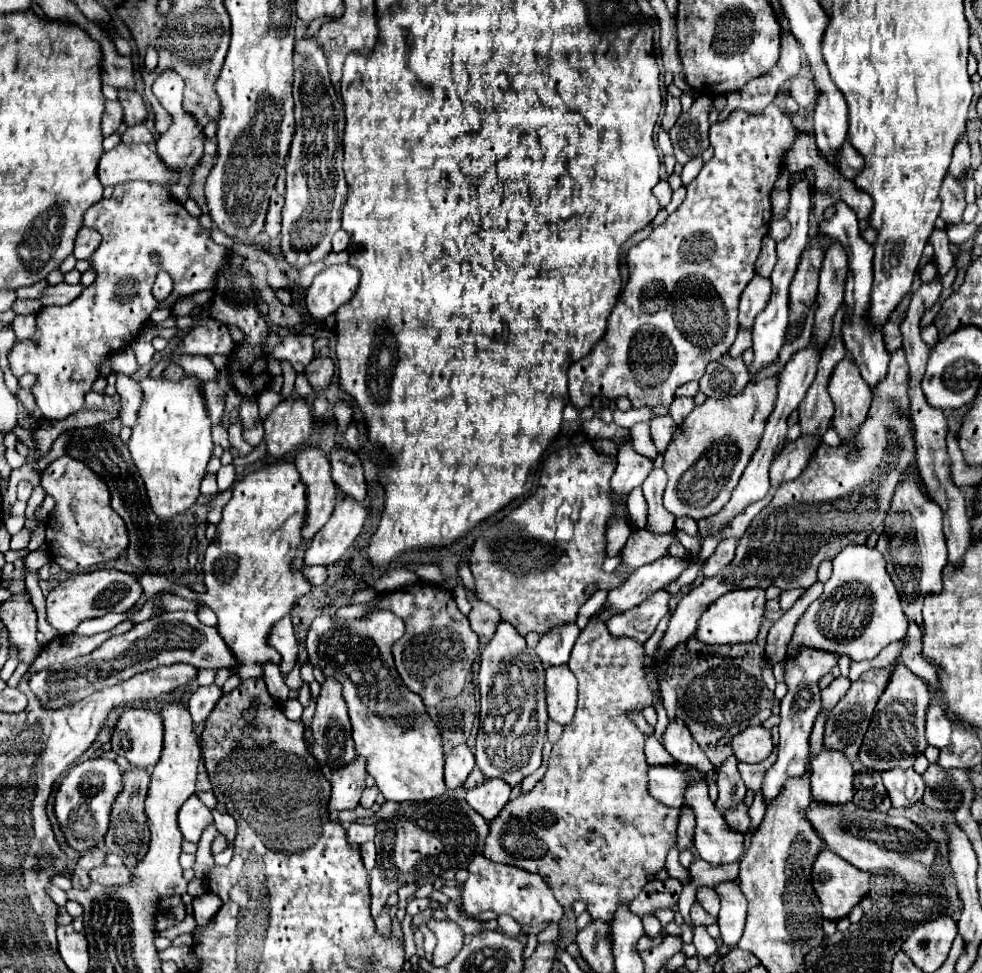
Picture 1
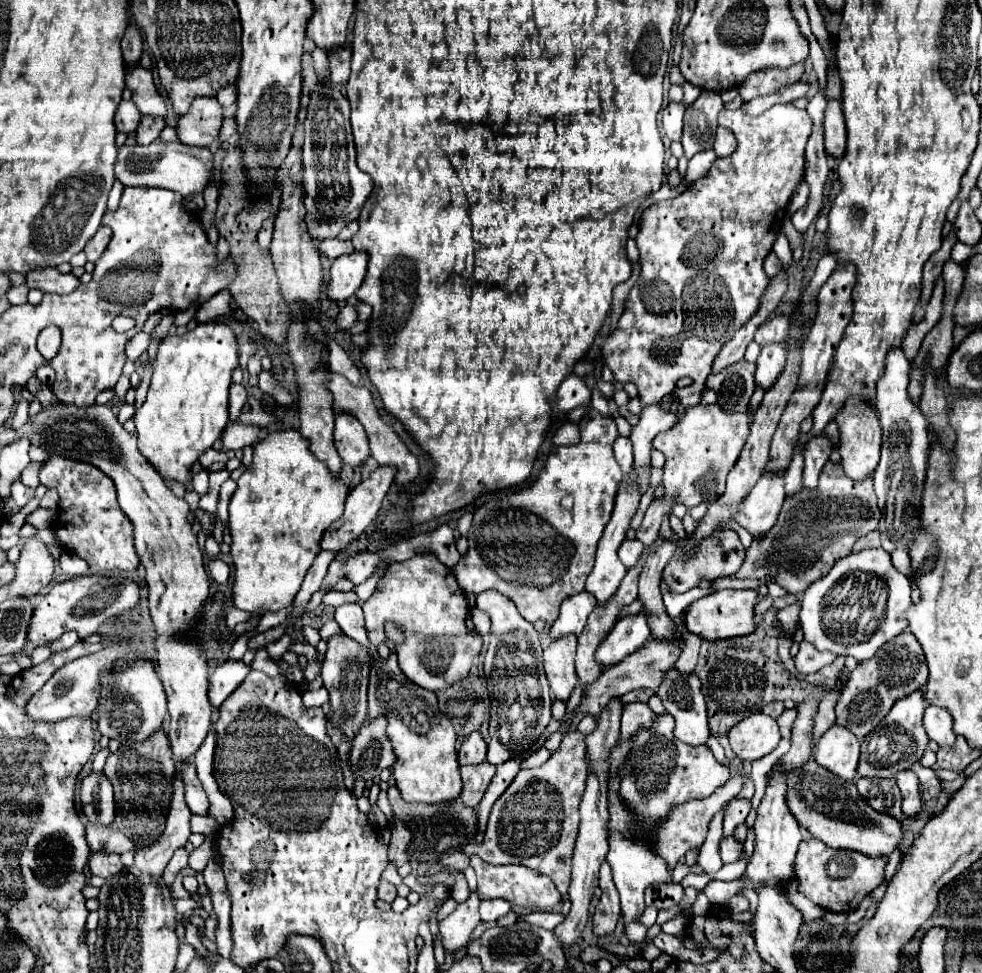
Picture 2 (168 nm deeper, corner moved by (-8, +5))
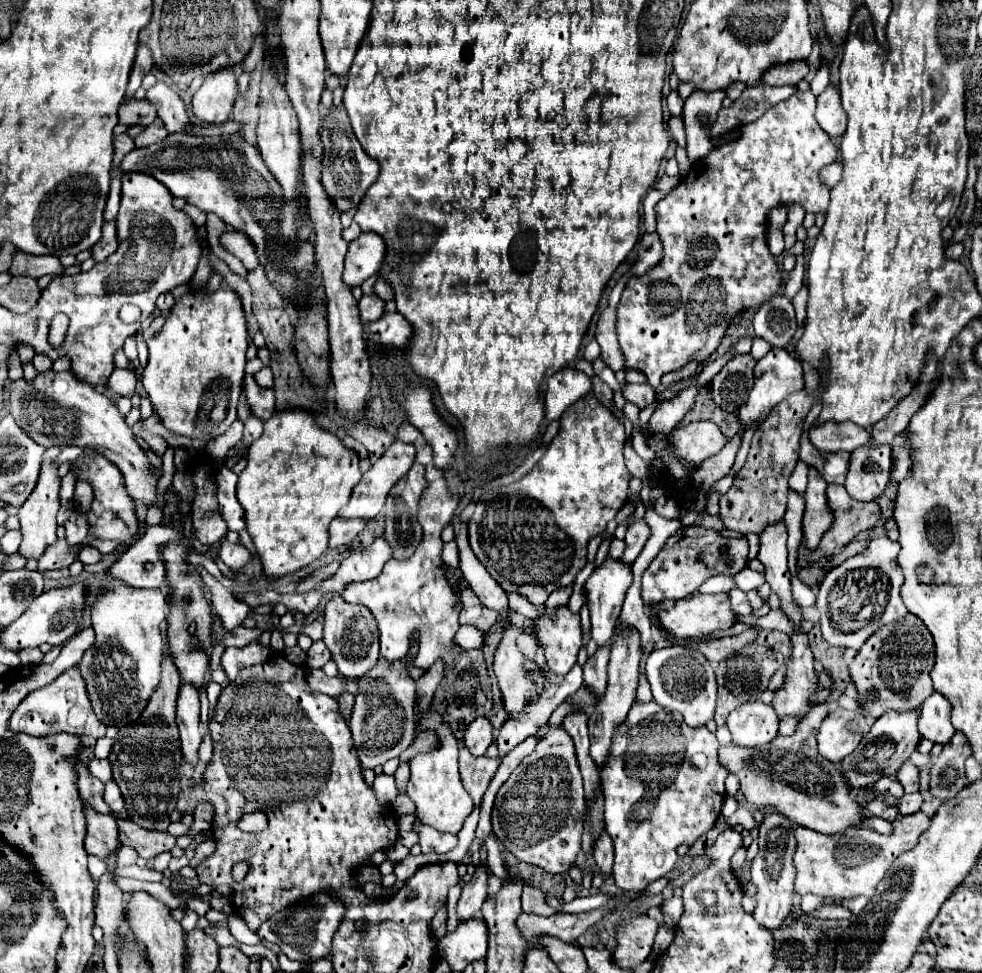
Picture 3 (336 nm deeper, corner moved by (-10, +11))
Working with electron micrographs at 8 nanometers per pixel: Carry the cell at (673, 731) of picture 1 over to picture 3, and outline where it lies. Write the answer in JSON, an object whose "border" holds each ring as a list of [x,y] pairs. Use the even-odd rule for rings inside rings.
{"border":[[[668,647],[652,651],[646,659],[646,675],[652,685],[652,695],[660,705],[680,711],[690,727],[704,725],[714,717],[716,709],[716,675],[710,661],[692,647]]]}

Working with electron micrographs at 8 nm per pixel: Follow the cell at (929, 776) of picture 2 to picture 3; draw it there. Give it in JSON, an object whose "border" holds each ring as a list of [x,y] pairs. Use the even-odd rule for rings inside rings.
{"border":[[[906,761],[898,773],[896,779],[900,781],[900,785],[904,787],[904,793],[914,793],[918,791],[918,767],[914,767],[910,761]]]}

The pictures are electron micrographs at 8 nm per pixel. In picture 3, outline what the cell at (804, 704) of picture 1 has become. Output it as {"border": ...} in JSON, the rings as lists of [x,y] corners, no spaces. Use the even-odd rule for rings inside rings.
{"border":[[[766,813],[764,821],[760,825],[760,837],[758,837],[760,851],[752,859],[752,883],[758,887],[758,905],[754,909],[754,917],[760,925],[768,929],[776,929],[782,925],[786,915],[792,907],[792,893],[794,893],[794,865],[792,855],[796,847],[796,839],[790,829],[790,821],[780,813]]]}

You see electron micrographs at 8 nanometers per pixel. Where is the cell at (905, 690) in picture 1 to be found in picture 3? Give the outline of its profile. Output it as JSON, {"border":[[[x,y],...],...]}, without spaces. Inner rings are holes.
{"border":[[[908,711],[908,713],[884,713],[872,725],[870,733],[856,747],[856,751],[850,753],[848,757],[844,757],[844,761],[840,761],[840,769],[844,769],[844,779],[848,781],[848,787],[850,789],[864,789],[864,787],[876,783],[880,777],[896,775],[896,771],[900,769],[900,765],[918,747],[920,733],[918,733],[916,721],[918,721],[916,711]]]}

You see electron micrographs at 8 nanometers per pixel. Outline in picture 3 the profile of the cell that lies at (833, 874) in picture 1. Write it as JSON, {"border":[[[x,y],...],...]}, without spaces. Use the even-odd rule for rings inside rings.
{"border":[[[922,811],[900,817],[892,823],[892,833],[882,835],[866,825],[856,825],[856,829],[846,829],[844,833],[836,833],[834,837],[826,837],[812,829],[804,829],[794,825],[796,833],[796,853],[794,853],[794,867],[796,867],[796,893],[818,895],[818,897],[832,897],[832,899],[852,899],[858,895],[872,897],[876,885],[894,863],[894,859],[912,849],[922,831],[930,825],[930,817]]]}

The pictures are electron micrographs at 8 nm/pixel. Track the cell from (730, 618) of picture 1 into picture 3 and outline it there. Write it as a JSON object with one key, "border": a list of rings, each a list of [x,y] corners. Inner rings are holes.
{"border":[[[728,593],[718,595],[690,595],[676,601],[670,609],[658,613],[660,629],[678,639],[702,639],[718,629],[734,625],[734,611],[730,609]]]}

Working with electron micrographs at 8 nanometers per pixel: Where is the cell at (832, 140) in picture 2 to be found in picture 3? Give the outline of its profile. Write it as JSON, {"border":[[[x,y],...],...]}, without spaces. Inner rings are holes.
{"border":[[[826,87],[822,95],[818,95],[816,101],[816,121],[822,125],[822,129],[834,139],[844,135],[846,129],[846,113],[840,105],[840,93],[832,87]]]}

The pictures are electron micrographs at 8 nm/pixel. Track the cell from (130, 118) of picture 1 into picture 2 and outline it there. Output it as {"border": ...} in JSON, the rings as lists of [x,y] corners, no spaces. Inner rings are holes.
{"border":[[[142,117],[136,130],[136,143],[138,145],[149,145],[160,136],[160,131],[164,127],[164,119],[154,119],[154,117]]]}

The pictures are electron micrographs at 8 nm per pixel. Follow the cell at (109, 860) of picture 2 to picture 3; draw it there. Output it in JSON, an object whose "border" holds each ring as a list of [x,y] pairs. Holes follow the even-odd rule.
{"border":[[[84,805],[84,815],[86,815],[84,847],[88,853],[106,859],[120,845],[116,819],[112,815],[102,815],[88,805]]]}

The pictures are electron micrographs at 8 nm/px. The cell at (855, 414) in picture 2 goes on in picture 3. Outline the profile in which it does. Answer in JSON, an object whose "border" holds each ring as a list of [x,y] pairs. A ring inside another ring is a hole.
{"border":[[[864,445],[852,451],[850,471],[846,477],[846,491],[856,501],[874,501],[884,495],[892,473],[892,449],[882,445],[878,449]]]}

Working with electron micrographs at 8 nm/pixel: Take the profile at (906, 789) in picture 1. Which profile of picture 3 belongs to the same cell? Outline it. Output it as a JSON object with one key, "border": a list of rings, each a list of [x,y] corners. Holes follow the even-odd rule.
{"border":[[[920,793],[904,795],[900,801],[900,815],[912,815],[912,813],[920,811],[920,807],[922,807],[922,795]]]}

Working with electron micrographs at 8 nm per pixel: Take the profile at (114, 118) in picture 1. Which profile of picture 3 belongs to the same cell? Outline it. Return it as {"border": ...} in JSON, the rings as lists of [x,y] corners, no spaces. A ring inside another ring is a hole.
{"border":[[[132,99],[132,101],[124,101],[120,105],[118,117],[120,117],[120,123],[124,123],[124,125],[144,125],[144,127],[148,127],[152,121],[158,119],[158,113],[156,113],[156,107],[150,101]]]}

